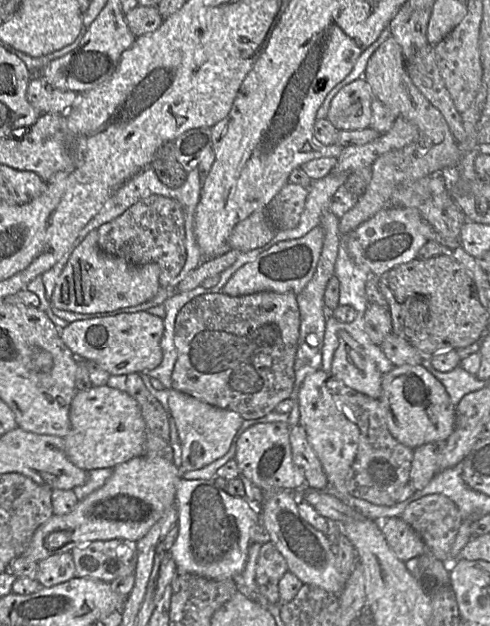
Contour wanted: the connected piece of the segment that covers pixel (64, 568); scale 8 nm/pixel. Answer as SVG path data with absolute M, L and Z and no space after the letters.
M70 552L55 554L38 562L36 580L51 587L75 578L75 564Z

